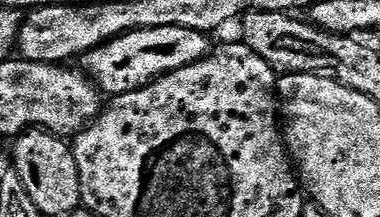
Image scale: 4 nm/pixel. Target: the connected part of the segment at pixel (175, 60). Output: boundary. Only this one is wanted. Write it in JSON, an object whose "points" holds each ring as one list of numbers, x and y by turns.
{"points":[[156,26,156,30,132,30,96,46,81,57,80,68,107,97,128,94,148,86,156,78,180,66,202,60,212,51,211,37,205,32,180,26]]}

